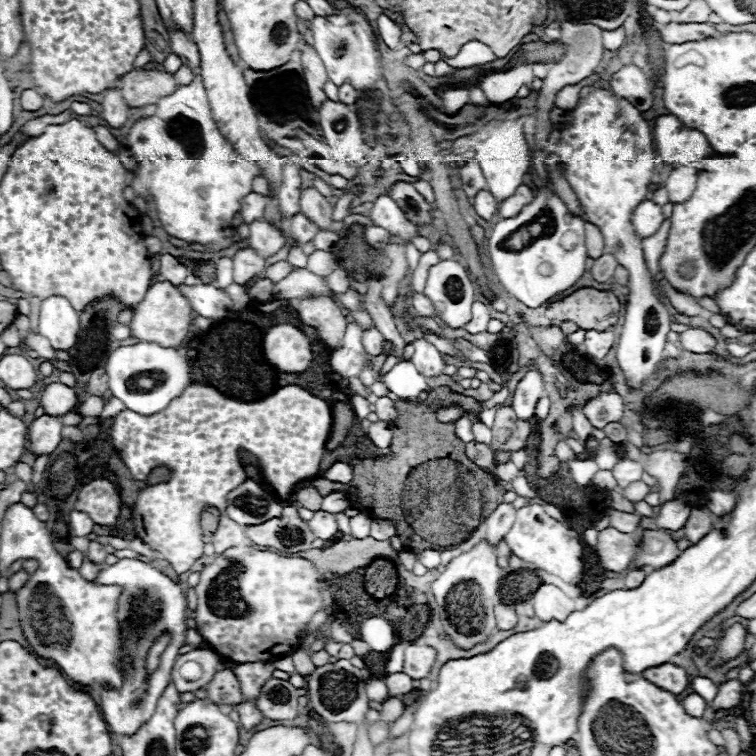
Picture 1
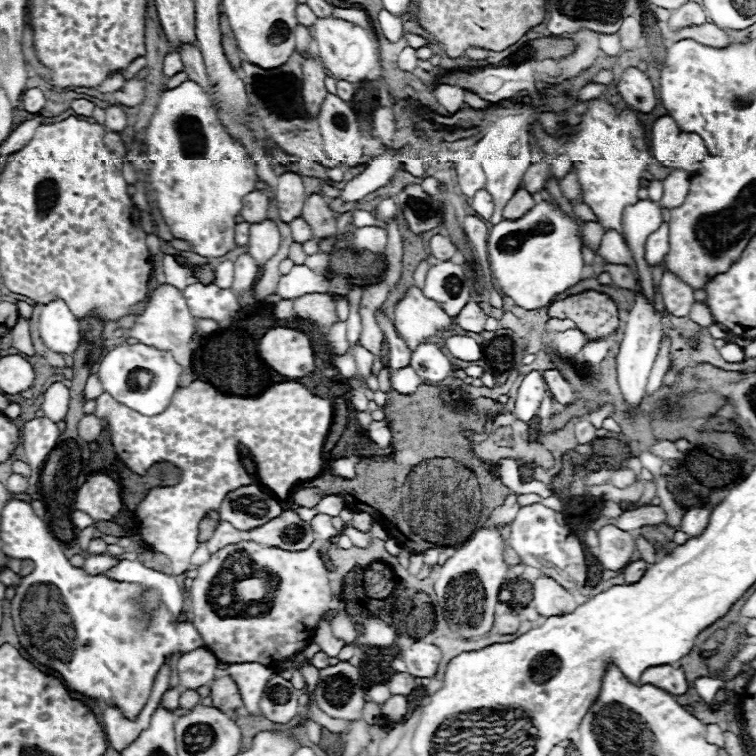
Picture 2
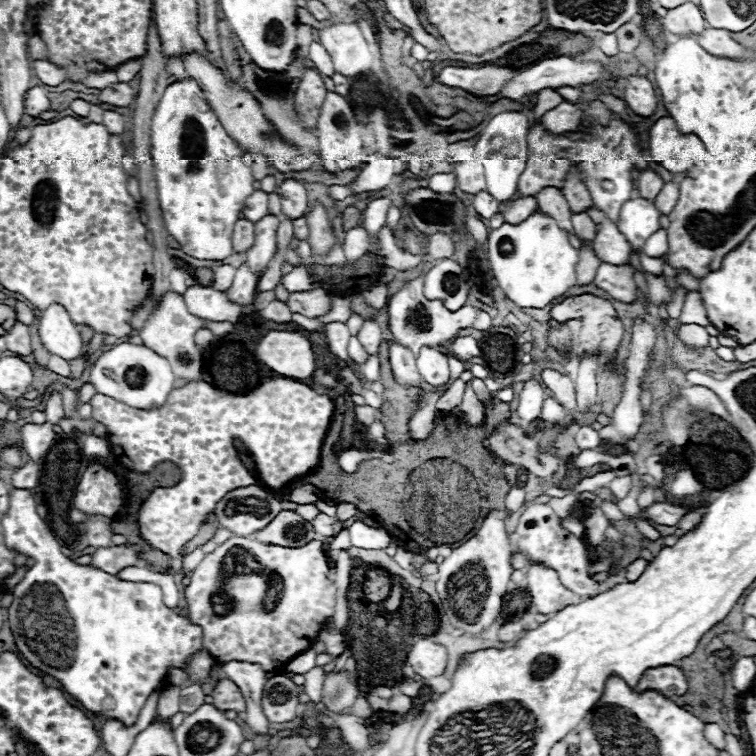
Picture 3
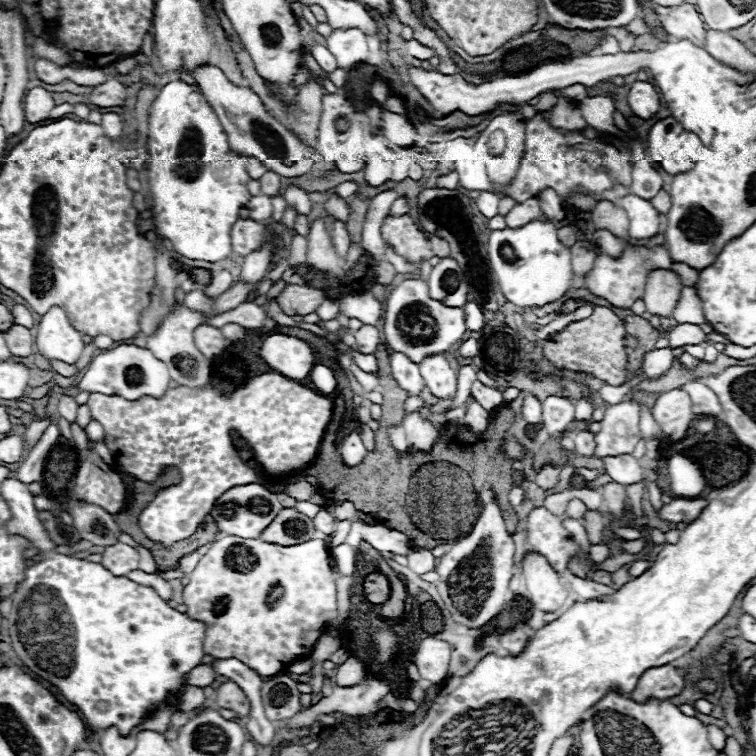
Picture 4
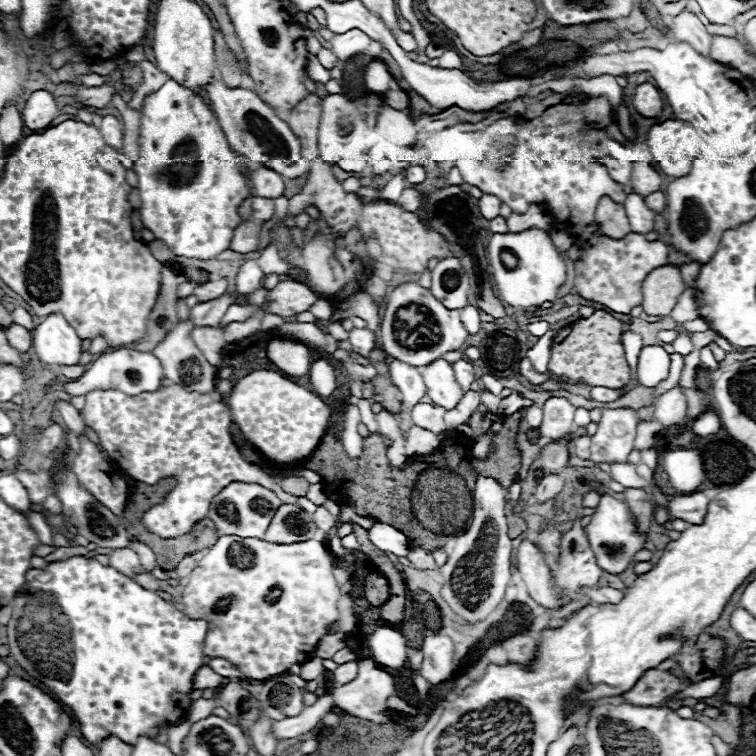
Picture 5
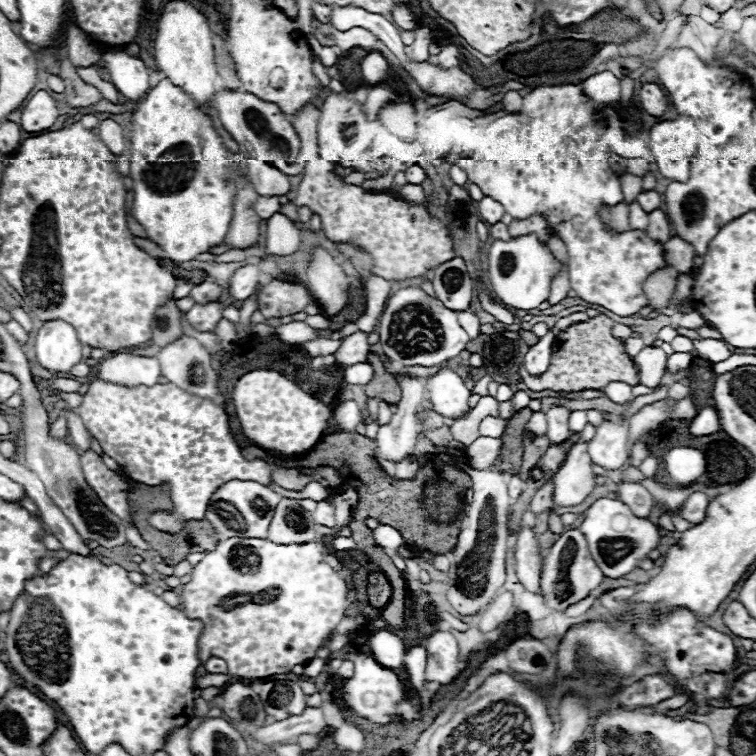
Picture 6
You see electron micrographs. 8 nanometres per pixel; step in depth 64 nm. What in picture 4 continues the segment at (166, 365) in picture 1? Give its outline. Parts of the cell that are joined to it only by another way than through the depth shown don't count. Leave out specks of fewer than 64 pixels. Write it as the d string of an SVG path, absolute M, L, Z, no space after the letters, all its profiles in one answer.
M118 344L98 354L90 362L78 386L80 390L100 392L108 396L124 396L126 400L140 400L144 396L156 396L156 398L164 396L164 392L170 388L170 380L172 378L168 376L168 366L162 360L158 360L148 348L140 348L134 344Z

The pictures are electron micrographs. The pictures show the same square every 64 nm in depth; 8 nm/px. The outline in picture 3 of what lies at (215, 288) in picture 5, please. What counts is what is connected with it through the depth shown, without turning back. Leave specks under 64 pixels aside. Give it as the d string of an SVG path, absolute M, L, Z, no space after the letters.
M230 264L214 268L214 282L212 282L212 286L216 290L228 290L232 286L232 280L234 280L234 268Z

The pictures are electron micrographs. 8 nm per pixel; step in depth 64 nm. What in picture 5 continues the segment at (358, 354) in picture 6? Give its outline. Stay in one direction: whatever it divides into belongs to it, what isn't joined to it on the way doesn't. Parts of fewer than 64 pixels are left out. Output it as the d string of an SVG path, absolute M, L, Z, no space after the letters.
M360 328L360 330L350 332L350 344L362 356L368 356L376 348L376 340L378 338L370 328Z

